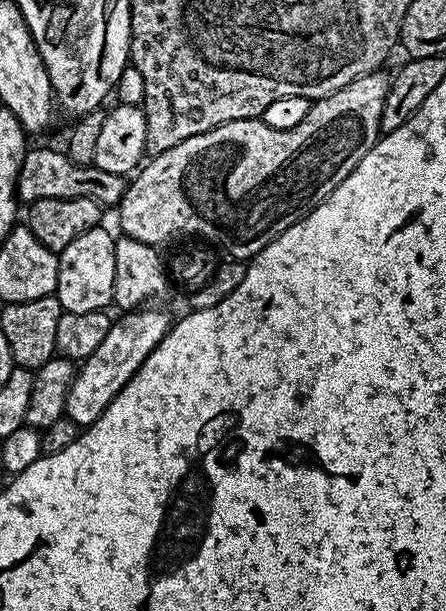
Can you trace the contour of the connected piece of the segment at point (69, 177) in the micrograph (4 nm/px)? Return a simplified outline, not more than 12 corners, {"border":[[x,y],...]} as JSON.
{"border":[[29,148],[17,198],[90,197],[117,206],[125,176],[78,165],[60,150]]}

